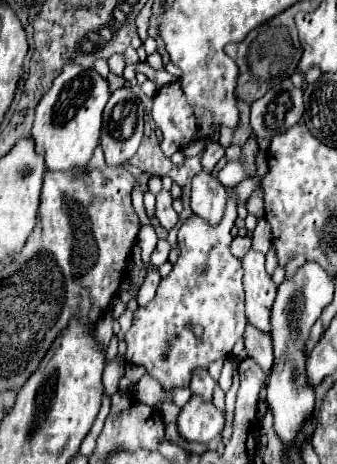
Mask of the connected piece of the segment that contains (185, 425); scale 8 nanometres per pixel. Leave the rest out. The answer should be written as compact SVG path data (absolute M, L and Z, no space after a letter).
M192 395L192 399L182 407L178 415L178 431L186 441L208 443L224 433L226 413L216 409L212 401Z

